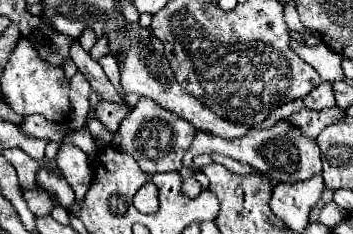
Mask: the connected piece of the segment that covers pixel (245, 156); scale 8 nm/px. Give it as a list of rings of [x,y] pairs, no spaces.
[[[278,121],[274,127],[270,129],[252,129],[250,135],[242,137],[242,139],[234,139],[234,141],[226,141],[222,137],[216,135],[206,135],[206,131],[196,131],[194,143],[190,145],[190,149],[186,151],[182,163],[186,167],[192,167],[192,159],[194,155],[212,155],[212,153],[222,153],[222,155],[230,155],[232,159],[238,159],[242,163],[248,163],[264,173],[274,171],[274,177],[280,183],[298,183],[304,179],[310,179],[314,175],[322,173],[322,163],[320,163],[320,151],[318,145],[314,143],[314,139],[306,139],[302,137],[302,133],[296,127],[290,127],[288,123]]]

